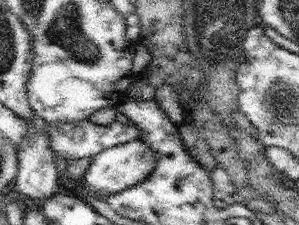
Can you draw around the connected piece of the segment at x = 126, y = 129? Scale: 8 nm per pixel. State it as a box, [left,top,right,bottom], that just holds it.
[45,119,141,161]

